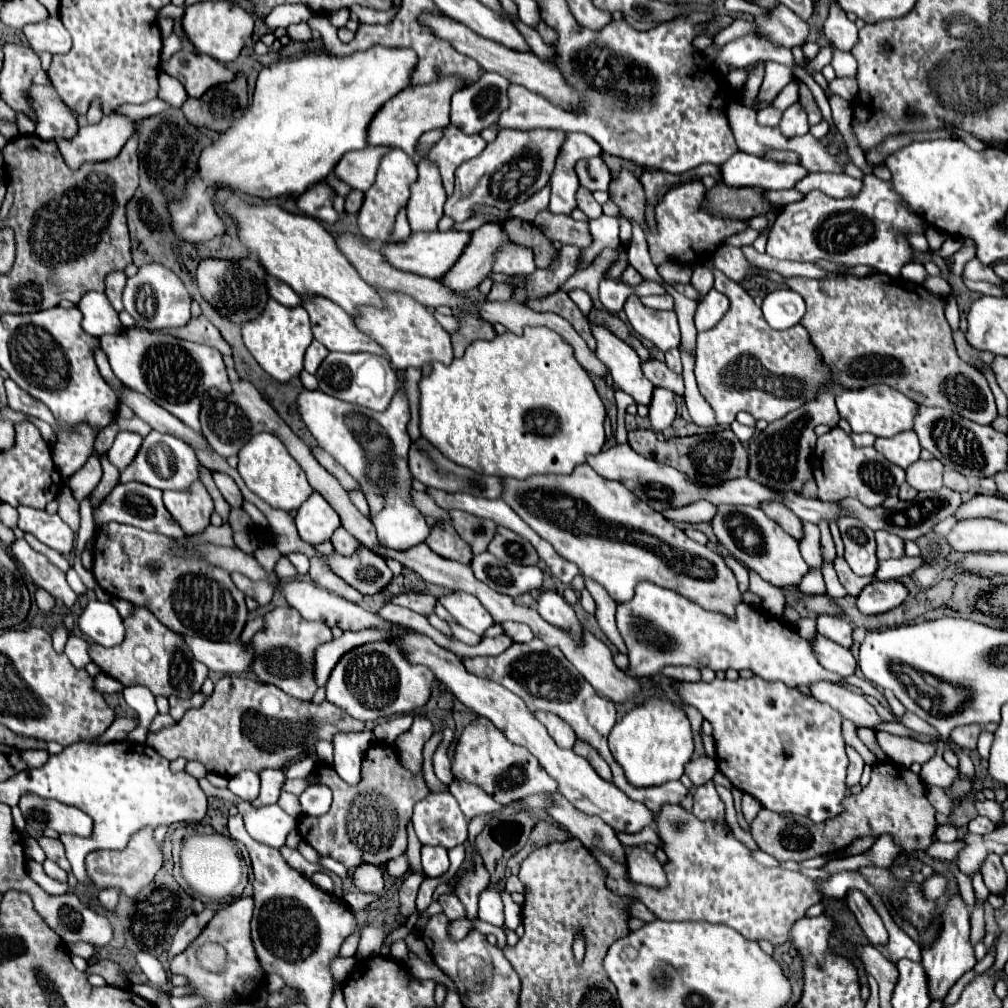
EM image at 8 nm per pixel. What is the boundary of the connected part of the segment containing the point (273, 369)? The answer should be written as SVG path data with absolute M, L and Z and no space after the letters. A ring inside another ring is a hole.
M270 299L262 317L246 323L242 327L244 345L252 353L252 357L258 361L258 365L276 381L288 383L290 379L298 377L302 371L304 351L308 349L312 341L312 329L308 321L308 313L304 307L284 307L278 301Z

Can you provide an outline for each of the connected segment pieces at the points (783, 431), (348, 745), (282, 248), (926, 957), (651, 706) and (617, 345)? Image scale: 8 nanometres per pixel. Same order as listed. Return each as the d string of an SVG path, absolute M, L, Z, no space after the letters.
M834 391L822 393L818 401L810 401L810 405L802 405L802 409L796 409L794 413L788 413L784 419L778 419L770 423L764 431L758 433L758 437L748 447L750 453L750 469L748 475L762 483L764 487L776 489L776 491L800 491L806 481L812 479L812 467L808 457L812 455L812 449L816 445L814 427L816 425L838 425L840 417L834 405Z
M370 731L338 733L338 737L334 737L334 769L348 785L358 785L362 781L360 751L364 747L370 747L374 741L376 737Z
M236 197L226 203L228 213L238 225L240 241L262 261L268 275L290 285L298 295L318 295L340 305L350 317L358 317L358 307L372 305L382 309L382 297L354 269L338 249L334 237L318 219L292 215L276 205L246 205Z
M954 897L950 899L950 903L946 905L942 919L940 919L940 937L932 947L926 947L922 951L922 965L928 977L928 993L932 1001L942 1001L950 987L968 971L976 965L974 959L974 949L968 941L970 937L970 919L968 919L968 911L964 907L962 897Z
M646 697L636 705L636 709L628 711L624 719L614 725L608 745L632 787L652 787L680 779L694 753L690 721L686 719L684 711L652 697Z
M592 323L590 329L596 339L596 355L602 363L608 365L612 381L622 391L632 395L640 405L648 405L654 385L644 377L636 351L602 325Z

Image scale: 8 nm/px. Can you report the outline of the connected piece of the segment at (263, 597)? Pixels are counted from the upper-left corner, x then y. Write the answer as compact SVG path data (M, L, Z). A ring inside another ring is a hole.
M232 573L232 581L234 585L246 595L246 597L252 597L254 601L258 601L258 605L268 605L270 599L272 599L272 593L274 593L274 587L266 581L250 581L248 577L240 575L240 573Z

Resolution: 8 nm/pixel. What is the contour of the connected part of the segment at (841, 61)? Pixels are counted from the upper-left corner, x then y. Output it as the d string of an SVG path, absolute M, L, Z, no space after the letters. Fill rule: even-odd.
M834 51L834 59L832 59L832 67L836 71L836 77L846 77L846 75L856 75L856 61L852 57L852 53L844 53L844 51Z

